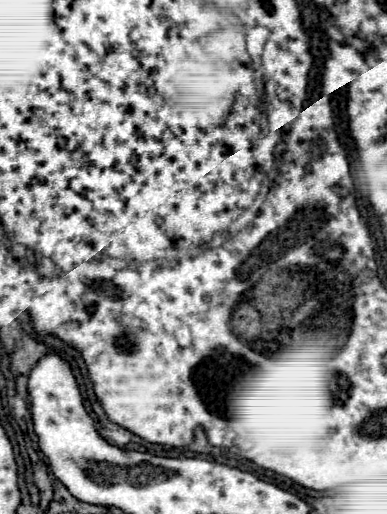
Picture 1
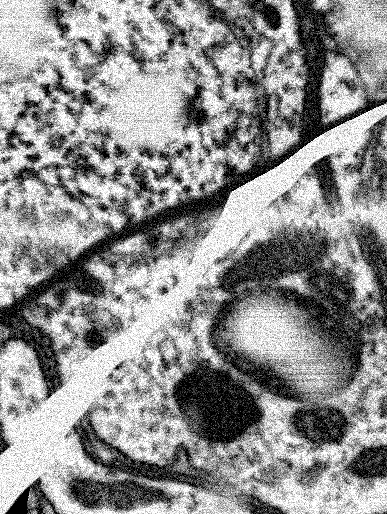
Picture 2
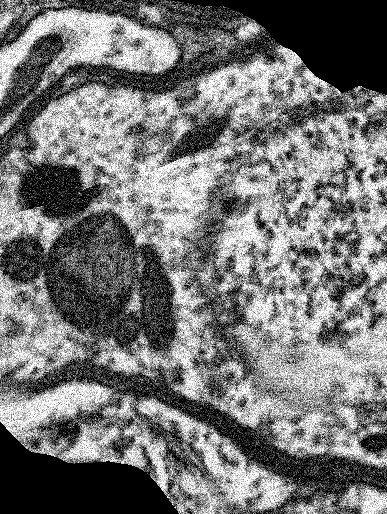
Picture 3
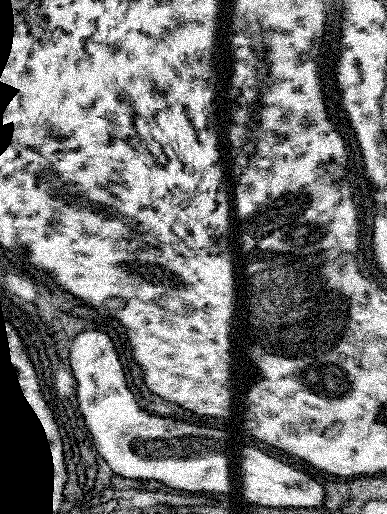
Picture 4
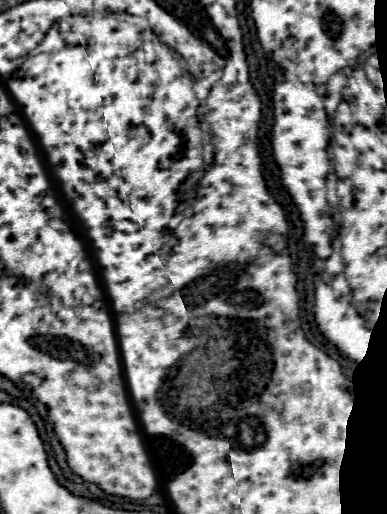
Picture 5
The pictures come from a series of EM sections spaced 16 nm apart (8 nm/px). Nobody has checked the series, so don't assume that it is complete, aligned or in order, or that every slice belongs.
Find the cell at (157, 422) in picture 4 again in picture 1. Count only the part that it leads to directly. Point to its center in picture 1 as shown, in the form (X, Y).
(183, 493)

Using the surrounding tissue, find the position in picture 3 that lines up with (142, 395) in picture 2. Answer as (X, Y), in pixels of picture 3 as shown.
(91, 140)

